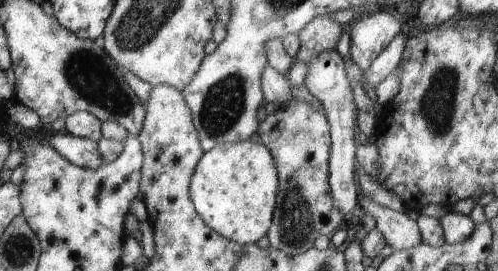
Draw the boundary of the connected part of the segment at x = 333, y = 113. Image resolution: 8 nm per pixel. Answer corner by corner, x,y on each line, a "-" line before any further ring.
335,49
318,53
306,65
308,71
303,85
320,101
331,125
332,145
331,161
328,162
328,182
331,184
332,202
343,215
353,216
358,203
357,195
359,195
359,185
355,181
357,146
353,140
357,135
355,127
358,109
353,103
353,91
345,74
345,63

